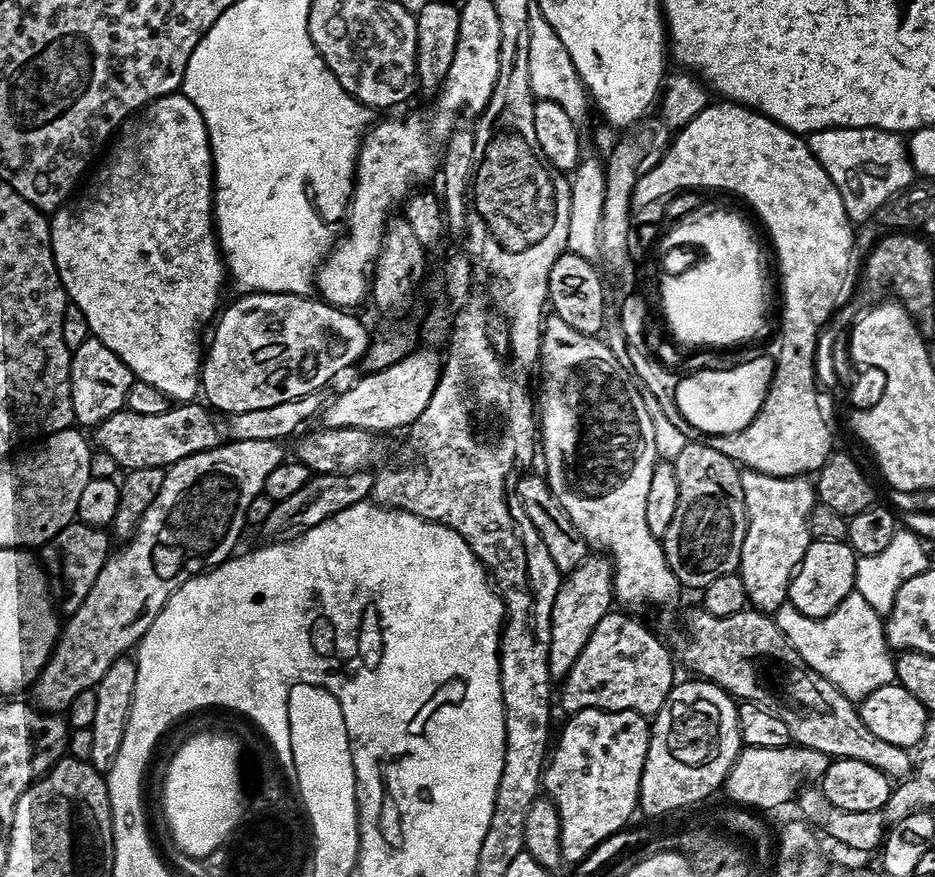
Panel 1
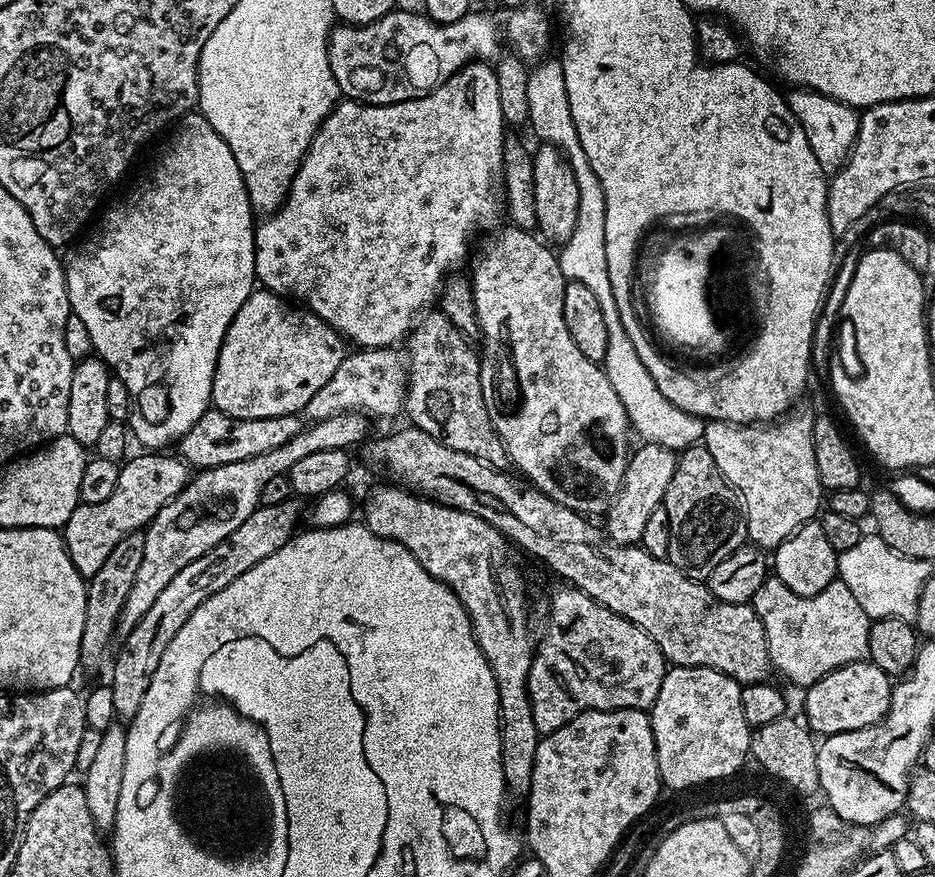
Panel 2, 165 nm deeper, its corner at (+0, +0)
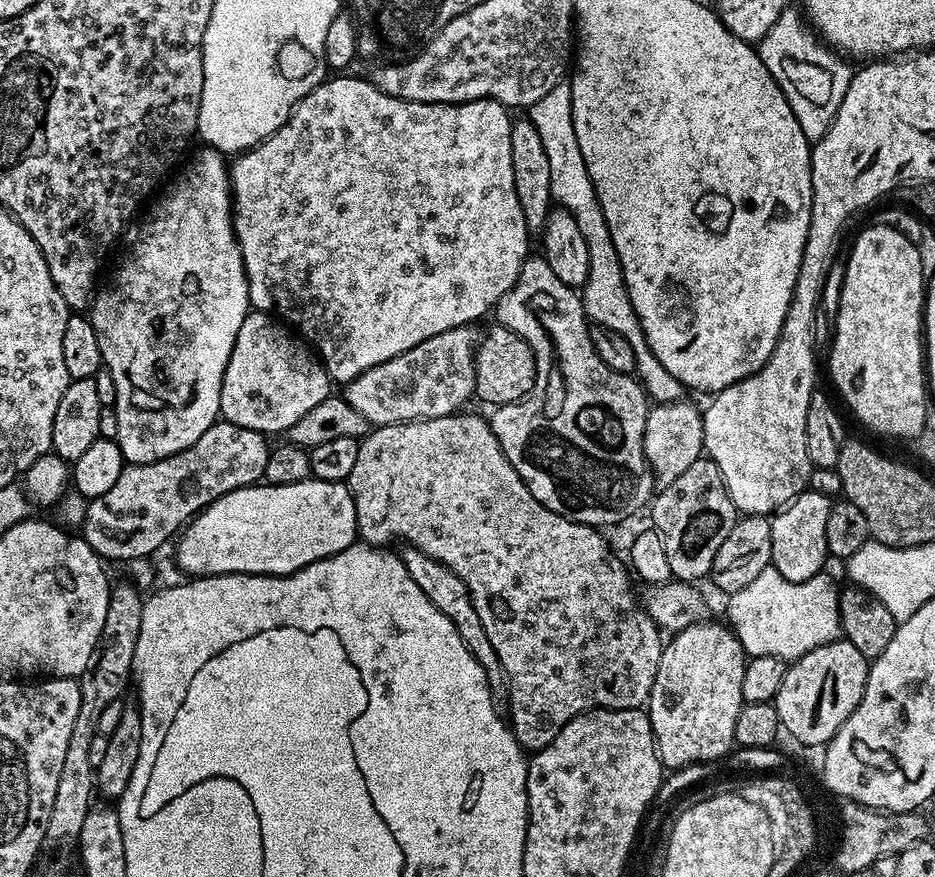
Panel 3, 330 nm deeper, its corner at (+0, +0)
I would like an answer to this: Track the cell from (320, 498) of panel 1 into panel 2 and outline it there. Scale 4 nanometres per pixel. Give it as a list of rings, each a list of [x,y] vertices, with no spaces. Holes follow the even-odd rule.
[[[293,498],[278,506],[261,504],[250,514],[250,518],[246,518],[246,522],[242,522],[242,526],[238,526],[238,530],[234,530],[234,534],[222,538],[218,546],[202,554],[202,558],[194,558],[190,566],[182,566],[182,570],[170,578],[170,583],[162,589],[162,594],[158,594],[150,610],[142,614],[138,626],[134,626],[134,630],[119,641],[120,649],[119,644],[115,649],[110,687],[114,694],[114,710],[121,721],[131,722],[134,714],[138,714],[138,706],[142,706],[150,678],[154,678],[154,670],[158,670],[158,662],[162,662],[166,646],[174,642],[174,634],[186,626],[186,618],[190,618],[190,614],[194,614],[206,598],[218,594],[218,590],[226,590],[238,574],[246,574],[250,566],[258,566],[262,558],[270,558],[274,550],[286,546],[286,542],[296,535],[301,527],[299,503],[299,499]]]

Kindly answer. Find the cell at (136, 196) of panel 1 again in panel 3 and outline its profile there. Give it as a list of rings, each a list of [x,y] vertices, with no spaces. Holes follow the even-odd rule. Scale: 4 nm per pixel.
[[[200,146],[200,149],[196,153],[194,152],[183,161],[179,171],[167,181],[166,187],[159,193],[160,201],[152,209],[149,207],[143,213],[145,216],[141,215],[135,221],[134,226],[127,229],[128,249],[125,250],[124,257],[121,258],[120,265],[117,266],[116,273],[112,276],[112,281],[105,288],[103,285],[93,295],[90,305],[90,319],[98,334],[98,350],[102,350],[103,367],[108,368],[114,378],[114,390],[116,391],[114,407],[118,418],[118,434],[115,441],[120,445],[125,461],[130,464],[145,464],[161,460],[170,454],[178,454],[189,448],[194,442],[198,442],[198,438],[202,438],[202,434],[206,434],[206,430],[210,430],[210,426],[216,423],[220,416],[220,395],[222,394],[222,378],[226,370],[226,362],[234,350],[234,338],[238,338],[238,330],[242,330],[242,322],[250,311],[248,279],[234,227],[229,161],[226,159],[225,153],[217,152],[216,149],[207,146]]]

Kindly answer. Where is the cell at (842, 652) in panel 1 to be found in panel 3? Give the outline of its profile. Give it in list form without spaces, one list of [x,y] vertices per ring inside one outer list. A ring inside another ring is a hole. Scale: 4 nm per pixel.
[[[769,566],[745,586],[731,593],[728,600],[727,627],[744,647],[745,657],[769,656],[791,662],[810,654],[818,646],[841,639],[840,594],[828,574],[810,578],[806,582],[790,582]]]

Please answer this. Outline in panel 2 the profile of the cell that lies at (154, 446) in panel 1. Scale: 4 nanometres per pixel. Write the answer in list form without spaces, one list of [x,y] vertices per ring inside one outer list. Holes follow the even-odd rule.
[[[212,406],[180,437],[178,455],[196,470],[226,466],[230,462],[246,462],[246,458],[286,446],[286,442],[290,442],[290,438],[298,435],[304,427],[305,421],[296,414],[282,414],[274,418],[234,418]]]

